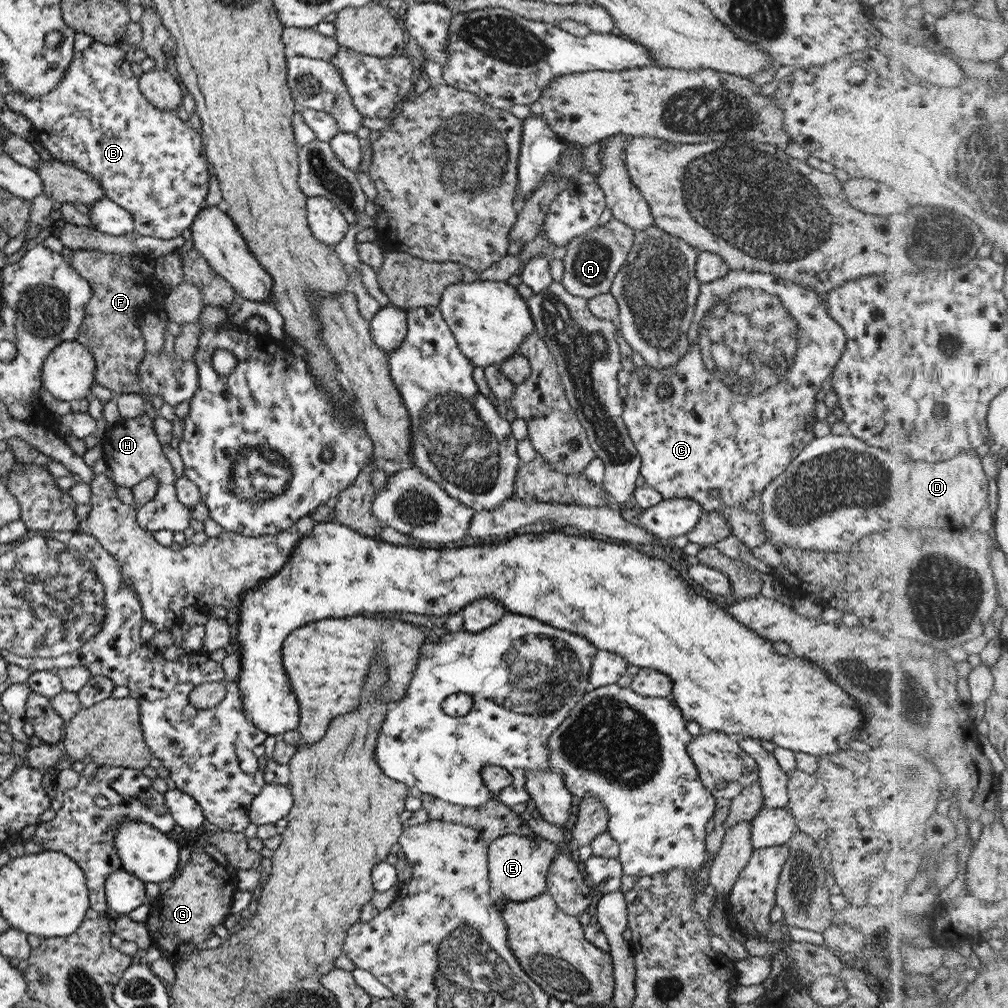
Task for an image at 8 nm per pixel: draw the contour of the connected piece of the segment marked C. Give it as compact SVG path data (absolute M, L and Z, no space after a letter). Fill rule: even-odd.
M727 271L717 280L698 283L698 295L694 302L694 311L690 325L686 330L687 341L690 345L671 366L654 369L649 365L635 367L630 372L629 380L626 384L626 397L622 403L622 422L627 428L629 439L639 456L639 472L643 477L644 485L659 492L663 500L691 499L700 504L702 512L717 511L720 506L731 506L732 504L744 504L751 497L759 497L761 492L773 478L781 475L784 468L795 459L805 445L811 443L814 434L811 432L814 422L813 402L815 394L820 389L821 382L827 379L832 373L833 367L837 364L841 353L846 345L846 338L843 329L829 316L826 303L819 295L811 289L805 290L803 287L793 288L792 282L787 282L784 278L775 278L771 273L760 273L751 271ZM774 292L785 292L785 298L777 298ZM648 377L649 386L643 390L641 379ZM667 384L671 392L668 397L659 398L655 394L658 386ZM711 490L718 490L717 496L709 496Z

